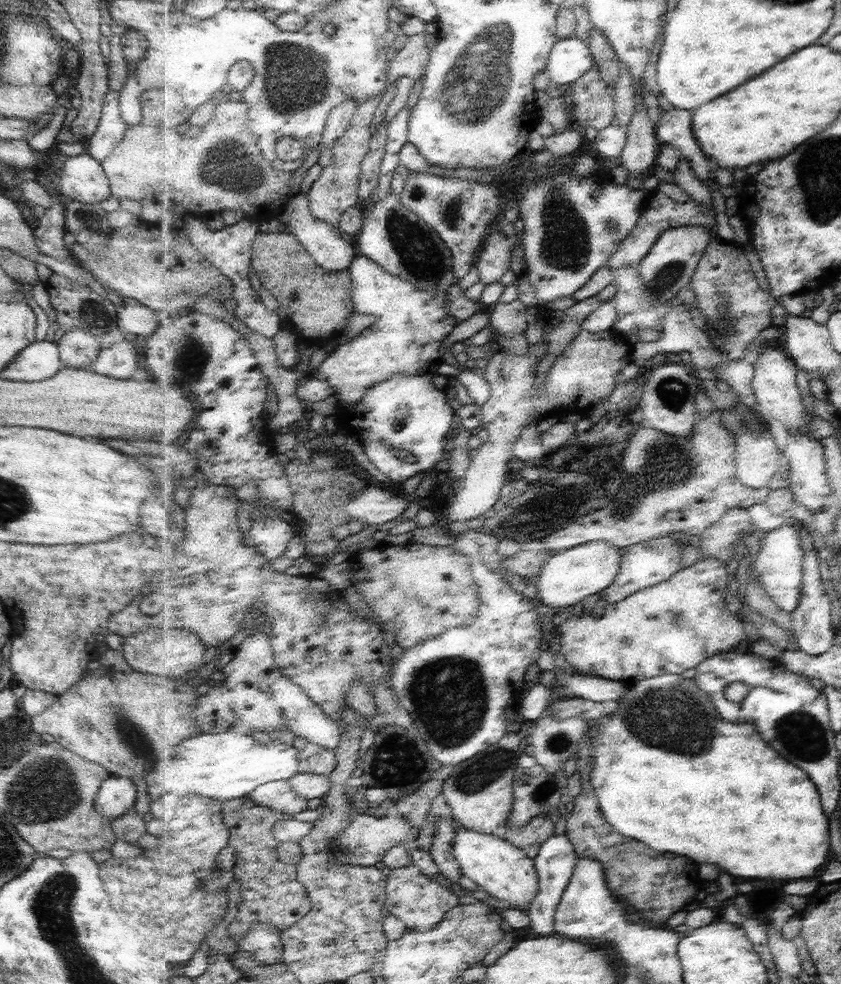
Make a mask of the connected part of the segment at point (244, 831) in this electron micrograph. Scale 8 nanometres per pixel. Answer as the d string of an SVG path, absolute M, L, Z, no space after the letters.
M247 803L240 810L225 812L223 818L232 833L230 845L237 850L237 860L231 871L233 879L239 882L242 899L237 904L238 914L228 928L230 942L239 945L257 922L269 922L281 932L292 928L313 908L308 888L298 879L297 865L283 863L278 858L280 840L273 828L292 816Z

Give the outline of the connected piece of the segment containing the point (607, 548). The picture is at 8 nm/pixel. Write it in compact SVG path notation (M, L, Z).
M593 541L587 544L559 551L553 555L538 575L539 605L549 607L567 607L573 604L579 607L579 602L591 594L601 593L616 582L617 575L622 569L622 551L618 546L607 541Z

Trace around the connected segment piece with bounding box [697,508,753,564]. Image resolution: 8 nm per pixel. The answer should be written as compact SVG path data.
M737 508L733 512L727 511L721 520L699 536L702 543L697 549L702 551L703 559L718 558L726 564L735 554L735 544L740 542L741 534L747 534L752 526L749 510Z

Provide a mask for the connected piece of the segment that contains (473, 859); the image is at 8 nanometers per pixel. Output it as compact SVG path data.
M461 827L456 830L453 854L461 866L461 874L473 880L489 895L507 902L507 904L530 904L536 899L540 889L536 861L523 849L503 837L488 833L474 832Z

